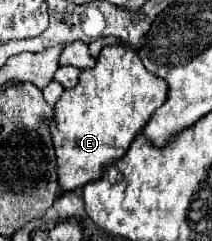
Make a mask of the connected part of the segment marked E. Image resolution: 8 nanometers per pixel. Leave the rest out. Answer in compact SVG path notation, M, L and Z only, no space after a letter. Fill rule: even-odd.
M105 47L97 57L97 65L81 71L79 83L73 89L65 89L53 107L55 117L49 131L57 155L59 187L73 191L101 177L101 169L127 153L131 141L165 99L167 81L149 73L131 47ZM111 109L117 109L117 114L109 115L113 113Z

